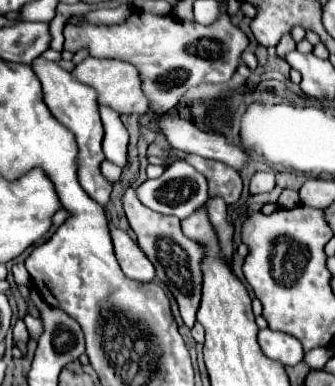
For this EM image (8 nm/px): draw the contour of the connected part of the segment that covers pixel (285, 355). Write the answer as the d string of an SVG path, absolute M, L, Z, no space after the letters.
M269 328L259 330L261 350L271 358L281 362L283 366L295 366L303 360L303 346L297 338L291 338L285 332L273 332Z

